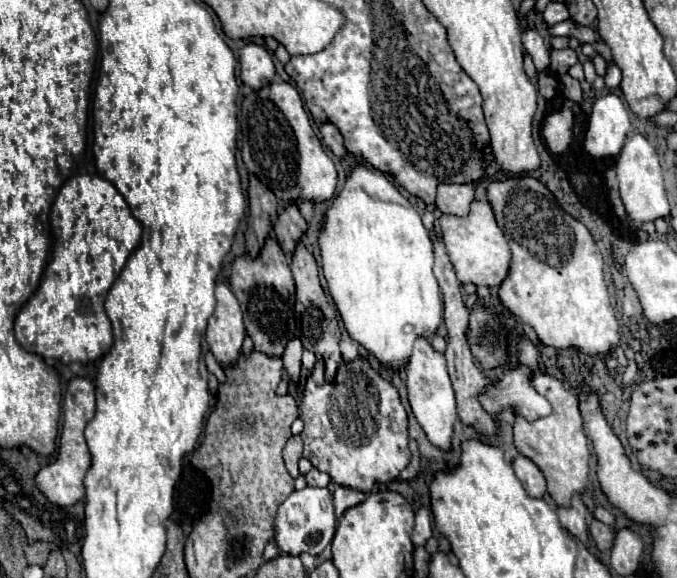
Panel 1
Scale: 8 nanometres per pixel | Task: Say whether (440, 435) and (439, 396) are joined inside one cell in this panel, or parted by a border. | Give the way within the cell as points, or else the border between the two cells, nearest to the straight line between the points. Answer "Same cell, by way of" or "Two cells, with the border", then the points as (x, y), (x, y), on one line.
Same cell, by way of (432, 416)

